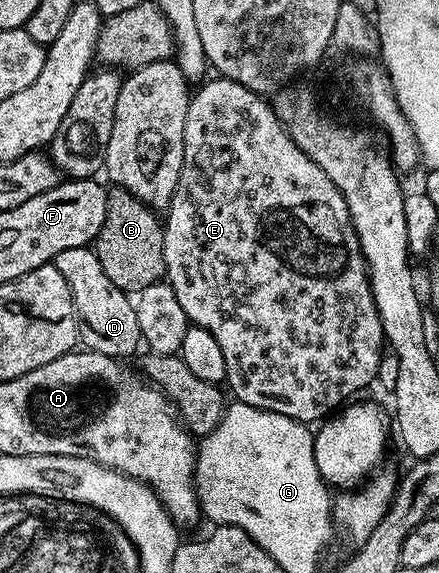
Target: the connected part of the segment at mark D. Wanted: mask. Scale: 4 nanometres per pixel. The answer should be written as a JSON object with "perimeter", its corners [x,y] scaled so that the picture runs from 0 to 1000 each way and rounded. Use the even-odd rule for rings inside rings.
{"perimeter":[[[210,431],[139,436],[121,459],[130,471],[139,471],[148,492],[162,503],[171,539],[189,571],[189,593],[210,613],[287,628],[308,620],[317,607],[323,609],[326,579],[305,529],[296,515],[248,485],[223,442]]]}

